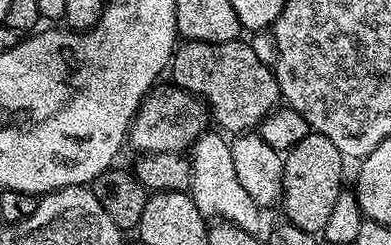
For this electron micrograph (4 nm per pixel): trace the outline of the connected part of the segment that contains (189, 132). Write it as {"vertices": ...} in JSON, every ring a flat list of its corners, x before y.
{"vertices":[[171,83,164,84,153,88,145,97,132,121,130,145,137,149,137,154,178,153,187,150,209,128,210,110,200,98,184,89,177,89]]}

